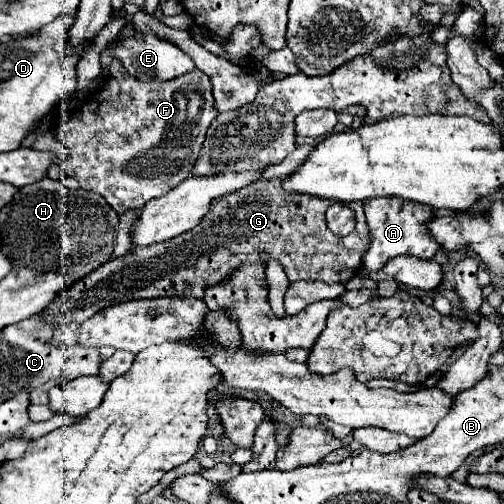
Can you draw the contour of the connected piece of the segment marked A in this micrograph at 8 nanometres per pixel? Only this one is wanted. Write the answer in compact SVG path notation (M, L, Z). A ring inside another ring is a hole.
M367 198L363 200L363 210L369 224L369 250L365 254L363 268L371 272L379 272L389 258L399 254L409 254L417 258L433 258L437 252L437 244L429 238L427 222L433 218L433 210L421 206L417 202L405 202L401 198Z

